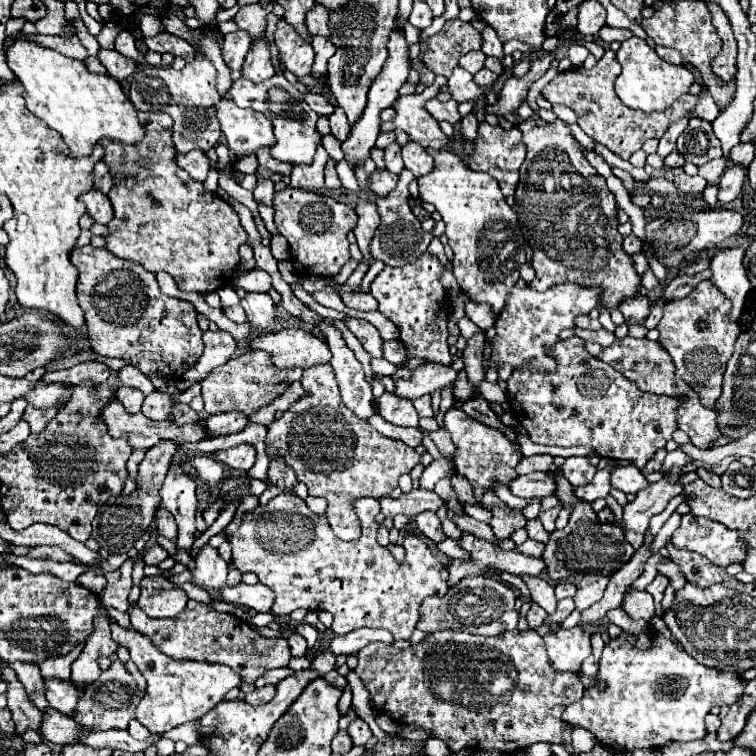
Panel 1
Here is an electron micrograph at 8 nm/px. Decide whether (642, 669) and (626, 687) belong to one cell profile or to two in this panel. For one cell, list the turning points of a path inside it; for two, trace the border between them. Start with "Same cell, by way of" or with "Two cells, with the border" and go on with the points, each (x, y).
Same cell, by way of (632, 678)

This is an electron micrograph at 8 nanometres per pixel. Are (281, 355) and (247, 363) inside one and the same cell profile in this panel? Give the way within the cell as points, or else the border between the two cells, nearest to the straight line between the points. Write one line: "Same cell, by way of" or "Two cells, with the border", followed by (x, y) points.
Two cells, with the border (251, 349), (265, 350), (268, 354), (270, 354), (271, 361), (278, 368), (304, 369)

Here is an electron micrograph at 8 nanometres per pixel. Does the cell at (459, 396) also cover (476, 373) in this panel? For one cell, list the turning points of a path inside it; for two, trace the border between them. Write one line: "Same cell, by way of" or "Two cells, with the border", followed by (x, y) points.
Two cells, with the border (464, 369), (467, 372), (468, 382), (470, 382), (470, 384), (474, 387), (474, 395)

